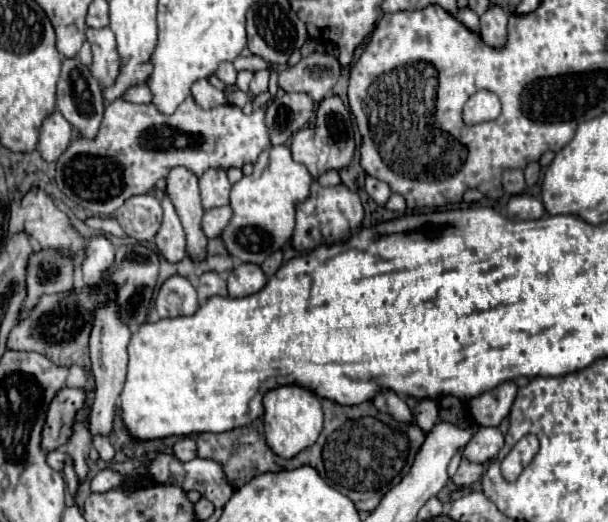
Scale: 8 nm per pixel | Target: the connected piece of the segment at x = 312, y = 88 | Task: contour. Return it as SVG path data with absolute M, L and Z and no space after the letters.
M313 52L301 58L295 66L279 72L279 86L285 92L309 94L315 102L321 102L339 78L339 60L331 54Z

